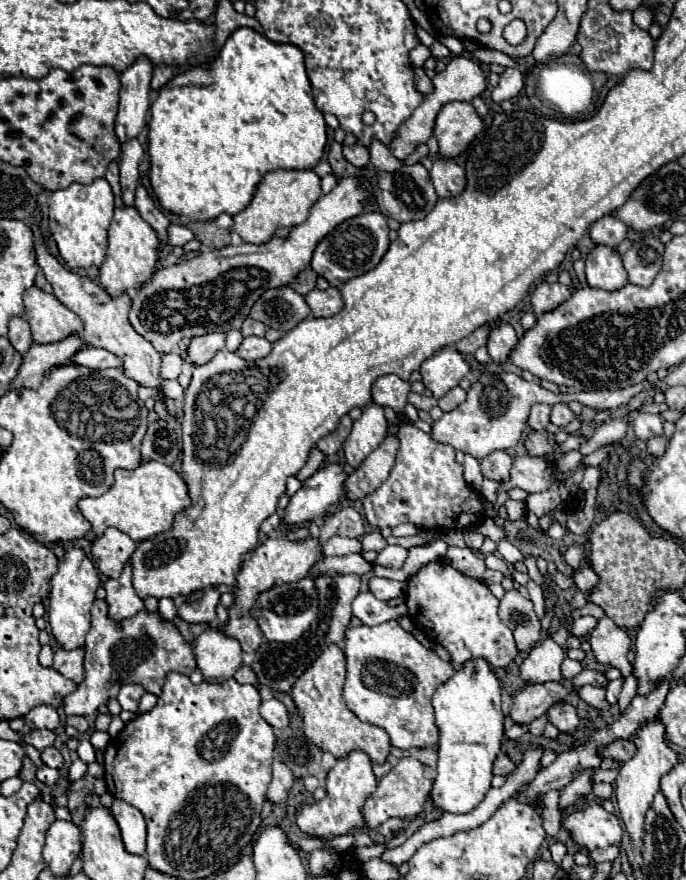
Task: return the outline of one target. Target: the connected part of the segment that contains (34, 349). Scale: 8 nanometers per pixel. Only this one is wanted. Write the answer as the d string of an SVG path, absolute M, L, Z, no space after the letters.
M69 336L61 342L53 344L31 344L29 352L23 356L23 364L19 374L11 382L11 390L15 388L39 388L45 372L57 366L65 366L71 362L73 354L81 350L85 344L79 336Z

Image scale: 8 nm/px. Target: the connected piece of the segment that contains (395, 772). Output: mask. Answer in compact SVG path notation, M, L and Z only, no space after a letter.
M399 758L399 762L391 768L391 772L385 778L381 778L375 794L369 796L365 806L363 806L367 826L371 826L371 828L379 826L381 822L385 822L389 818L395 818L395 816L413 820L415 816L421 814L431 786L433 786L433 782L425 776L425 764L421 760L417 760L417 758Z

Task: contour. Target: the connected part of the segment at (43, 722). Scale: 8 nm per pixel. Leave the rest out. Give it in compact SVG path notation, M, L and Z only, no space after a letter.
M37 706L25 716L25 724L31 730L35 730L35 728L55 730L59 726L59 716L57 716L57 710L51 706Z

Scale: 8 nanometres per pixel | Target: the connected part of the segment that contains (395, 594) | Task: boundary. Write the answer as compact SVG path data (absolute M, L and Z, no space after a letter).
M373 576L369 580L369 590L379 600L391 600L391 598L405 598L405 582L395 582L387 578Z

